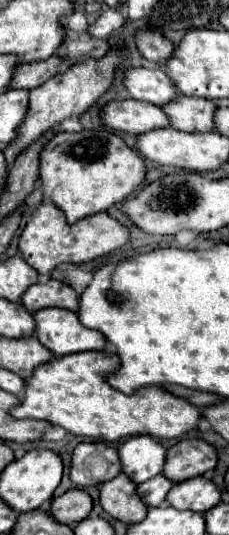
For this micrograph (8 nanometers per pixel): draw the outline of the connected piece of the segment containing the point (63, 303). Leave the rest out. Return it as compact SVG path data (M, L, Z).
M48 279L46 283L36 283L32 285L20 299L26 309L40 311L46 307L64 307L70 311L80 309L80 293L74 291L68 283L58 281L58 279Z

